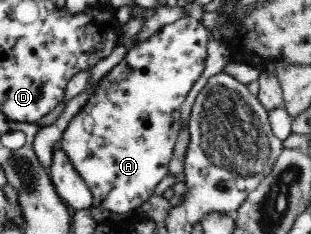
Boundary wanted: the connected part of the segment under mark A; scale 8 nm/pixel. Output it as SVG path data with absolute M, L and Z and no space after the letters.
M187 16L173 22L173 24L163 26L163 28L154 33L149 40L139 42L139 44L135 44L133 48L129 48L125 57L99 81L99 86L97 86L95 92L89 96L87 104L79 110L79 114L75 114L75 116L71 118L71 122L69 122L64 130L59 143L63 151L67 153L67 157L75 167L75 170L79 173L79 176L81 176L85 184L89 187L93 197L93 207L108 210L112 214L123 214L127 216L127 214L137 210L141 204L145 204L145 202L152 197L155 186L167 176L169 161L171 160L174 144L181 128L181 121L179 120L179 118L181 118L181 106L183 106L187 94L191 92L191 87L201 74L203 74L203 70L205 70L207 44L209 44L209 31L207 31L207 28L203 26L201 21L194 17Z

